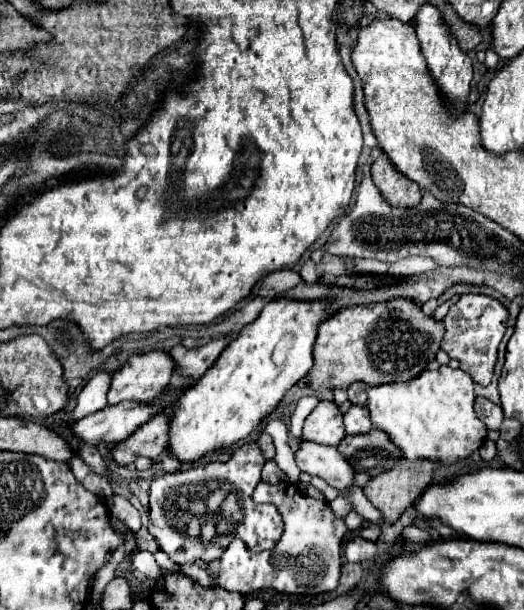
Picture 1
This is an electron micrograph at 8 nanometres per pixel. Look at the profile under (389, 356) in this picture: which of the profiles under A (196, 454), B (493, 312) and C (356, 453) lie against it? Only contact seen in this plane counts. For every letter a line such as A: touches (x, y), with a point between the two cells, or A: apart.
A: touches (312, 348)
B: touches (442, 334)
C: apart

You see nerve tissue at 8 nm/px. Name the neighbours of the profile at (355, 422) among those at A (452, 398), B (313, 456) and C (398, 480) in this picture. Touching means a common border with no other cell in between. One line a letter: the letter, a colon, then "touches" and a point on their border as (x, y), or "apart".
A: touches (369, 416)
B: apart
C: apart

